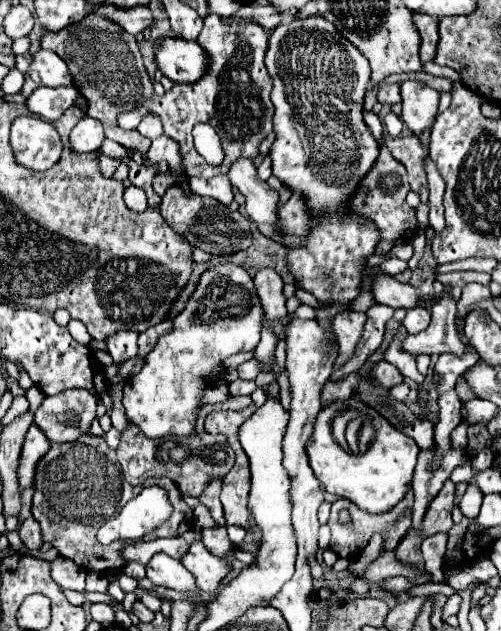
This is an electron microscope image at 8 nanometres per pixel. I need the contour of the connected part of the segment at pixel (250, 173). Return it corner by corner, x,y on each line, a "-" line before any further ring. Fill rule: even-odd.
238,157
230,165
228,179
246,197
246,213
256,225
276,223
278,193
274,189
270,189
264,181
258,179
256,167
252,165
252,161
248,157

